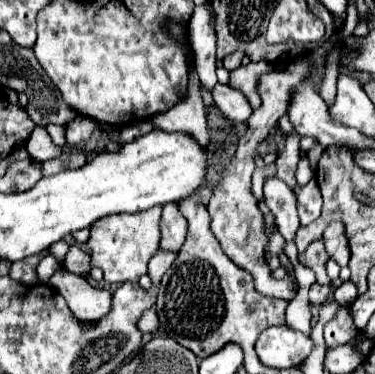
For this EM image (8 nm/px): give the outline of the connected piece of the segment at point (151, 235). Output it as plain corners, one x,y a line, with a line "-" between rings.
151,207
133,215
119,213
115,217
103,217
103,221
95,221
95,225
91,225
91,239
87,243
91,249
91,267
99,267
107,283
137,281
147,273
147,263
157,253
159,219
161,207

